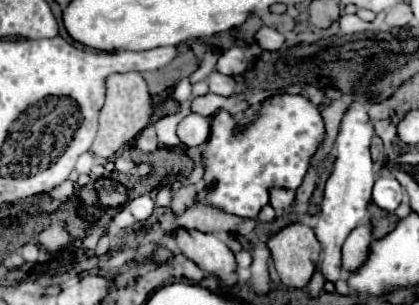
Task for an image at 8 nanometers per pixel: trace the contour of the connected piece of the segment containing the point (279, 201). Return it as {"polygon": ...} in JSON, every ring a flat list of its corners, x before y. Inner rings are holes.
{"polygon":[[271,188,271,196,269,196,269,204,281,212,285,208,289,208,293,204,295,192,293,190,283,190,283,188]]}

